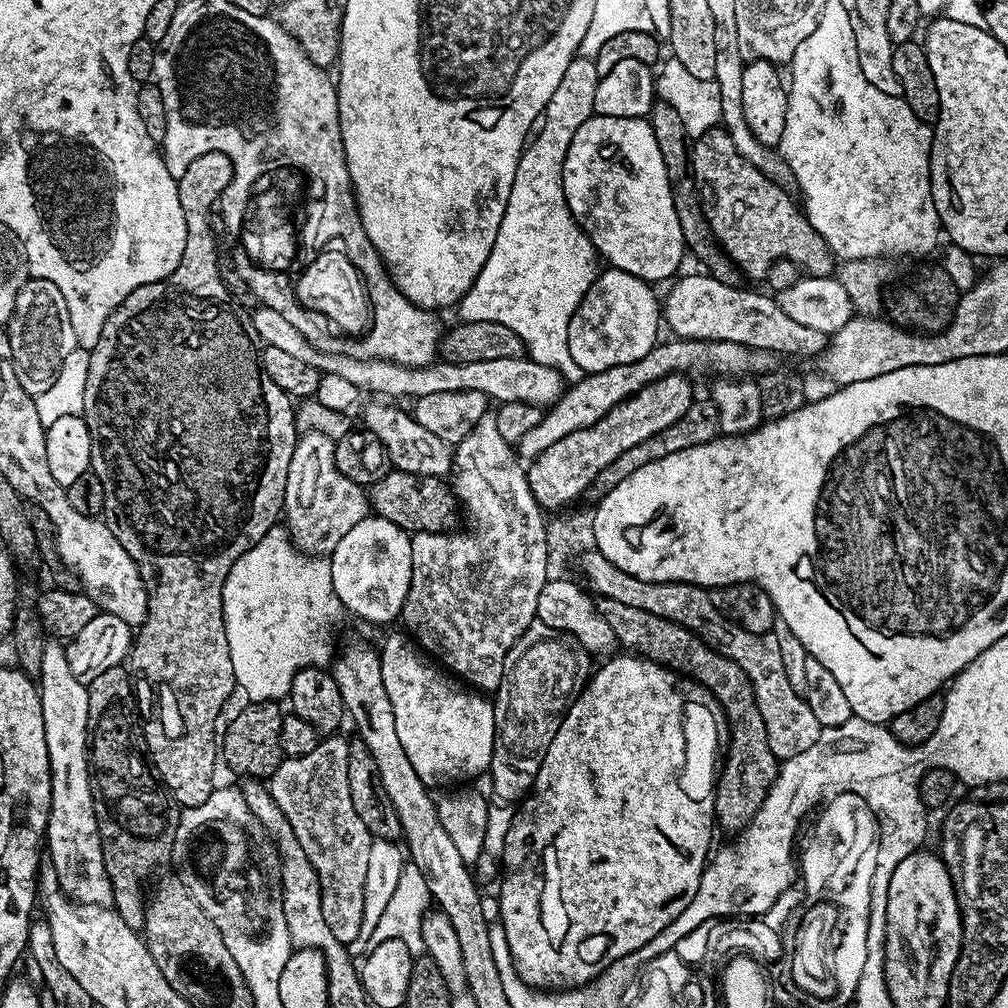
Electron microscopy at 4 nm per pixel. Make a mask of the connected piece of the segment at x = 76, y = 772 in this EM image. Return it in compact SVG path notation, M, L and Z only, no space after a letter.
M59 639L47 641L42 650L42 672L38 679L46 746L52 771L52 801L48 815L46 852L54 862L60 888L78 904L112 904L112 887L104 865L104 851L92 801L88 755L88 685L74 678L67 647Z

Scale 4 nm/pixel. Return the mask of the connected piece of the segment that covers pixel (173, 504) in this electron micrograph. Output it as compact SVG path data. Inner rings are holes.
M208 153L191 162L186 174L176 180L178 186L178 202L182 202L182 214L186 214L186 250L182 250L182 262L166 278L158 282L150 282L146 286L138 286L125 300L118 305L106 318L102 326L102 334L98 338L98 346L94 346L89 354L89 373L86 374L84 421L90 430L92 445L92 466L90 471L98 474L102 482L102 490L106 490L106 502L102 519L108 529L122 542L122 550L130 554L130 558L140 568L140 577L148 591L148 616L139 625L130 649L130 676L134 681L136 706L139 719L142 721L142 744L161 785L170 793L171 799L181 809L196 807L210 798L214 783L212 775L218 764L218 728L216 719L224 708L224 703L238 688L238 677L234 674L234 662L230 662L230 646L226 642L224 629L224 603L222 602L222 586L226 582L226 574L230 574L230 566L238 558L246 554L271 528L277 527L284 510L284 491L286 478L290 470L290 458L296 449L298 439L298 412L294 407L293 397L287 396L281 388L270 382L270 374L266 374L262 359L262 348L258 343L252 317L239 308L237 301L230 295L222 279L222 268L216 265L216 240L212 237L212 224L208 215L213 215L220 195L230 186L232 163L226 154Z

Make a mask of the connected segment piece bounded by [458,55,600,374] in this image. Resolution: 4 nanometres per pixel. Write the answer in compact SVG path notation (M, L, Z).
M577 55L570 66L566 66L566 74L562 74L562 82L558 82L554 98L550 98L550 102L544 107L544 129L535 133L530 146L525 147L520 156L518 170L514 174L514 186L506 202L506 214L502 214L502 226L498 226L498 238L494 238L494 250L490 250L490 258L486 258L482 274L478 274L474 286L470 286L458 305L459 319L463 323L502 322L502 326L510 326L510 330L514 330L514 334L522 338L531 359L557 368L562 374L577 371L567 345L567 327L570 326L571 316L578 310L583 296L590 290L598 275L596 247L572 215L562 186L562 166L566 162L566 150L570 150L570 142L574 142L578 126L582 126L582 122L594 115L594 90L598 90L600 81L595 64L595 59Z

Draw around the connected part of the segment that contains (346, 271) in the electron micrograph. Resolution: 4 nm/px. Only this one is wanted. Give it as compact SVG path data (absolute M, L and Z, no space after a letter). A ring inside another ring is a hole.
M315 255L309 259L309 264L305 266L304 273L300 276L300 281L295 281L297 302L310 310L317 311L319 308L322 314L326 316L333 328L341 333L354 337L354 330L358 330L358 338L366 335L366 326L372 326L375 329L375 315L368 303L368 295L364 290L360 292L358 280L360 282L368 282L366 276L354 276L354 280L350 278L352 274L366 274L363 269L356 264L354 256L346 255L346 264L348 266L338 266L338 260L326 260L322 262L322 258ZM356 286L358 286L358 296L356 296Z

